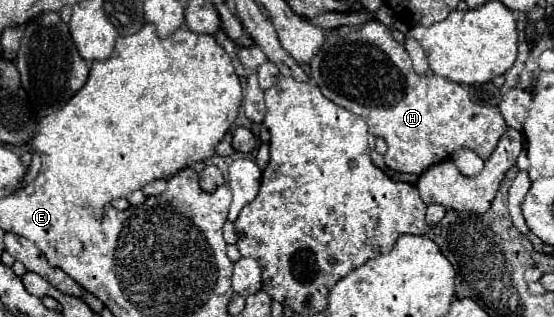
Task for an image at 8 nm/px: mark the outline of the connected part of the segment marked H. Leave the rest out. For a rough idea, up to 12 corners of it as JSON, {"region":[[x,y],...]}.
{"region":[[374,18],[326,30],[308,68],[328,100],[418,176],[508,130],[462,84],[416,74]]}

